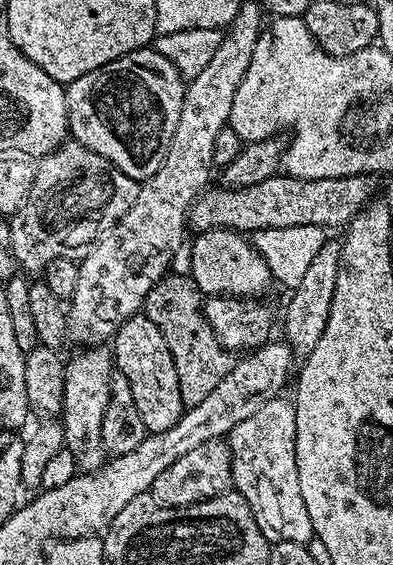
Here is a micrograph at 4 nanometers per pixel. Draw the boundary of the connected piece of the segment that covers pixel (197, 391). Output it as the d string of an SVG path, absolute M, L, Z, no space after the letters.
M166 274L161 281L145 295L144 315L159 326L159 334L167 342L167 350L171 350L171 358L175 358L175 374L179 374L179 394L185 405L195 405L214 390L217 383L227 377L235 363L234 353L222 346L217 335L205 321L203 296L197 285L188 275L173 276Z

